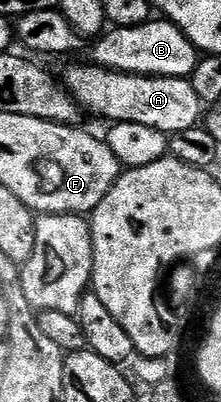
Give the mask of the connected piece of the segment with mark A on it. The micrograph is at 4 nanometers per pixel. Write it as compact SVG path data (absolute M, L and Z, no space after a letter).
M88 62L72 65L66 72L64 83L79 108L105 122L140 122L140 126L152 126L173 134L199 127L204 116L203 102L196 94L193 83L186 78L124 73Z

